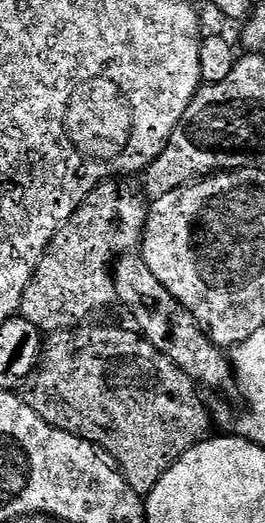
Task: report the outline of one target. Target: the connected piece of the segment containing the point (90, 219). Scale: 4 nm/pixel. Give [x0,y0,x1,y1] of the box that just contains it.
[19,180,150,332]

